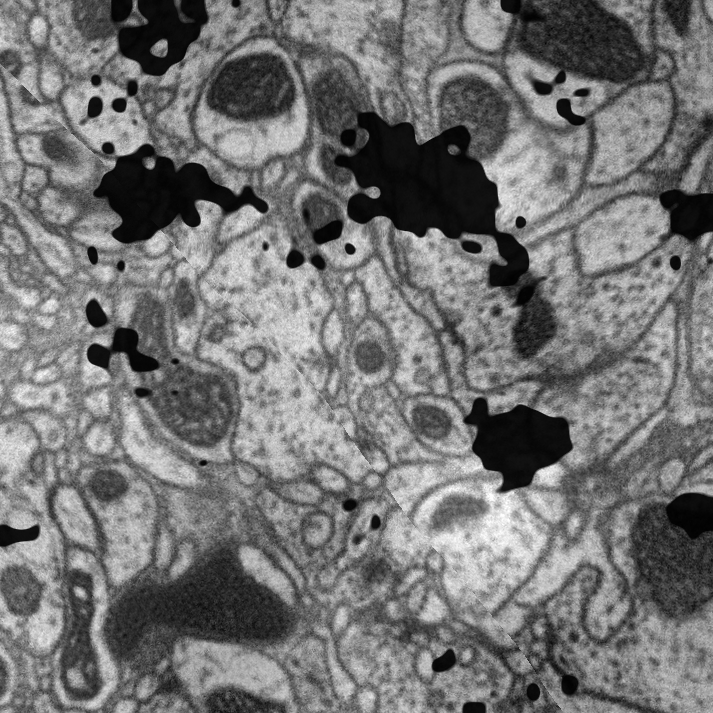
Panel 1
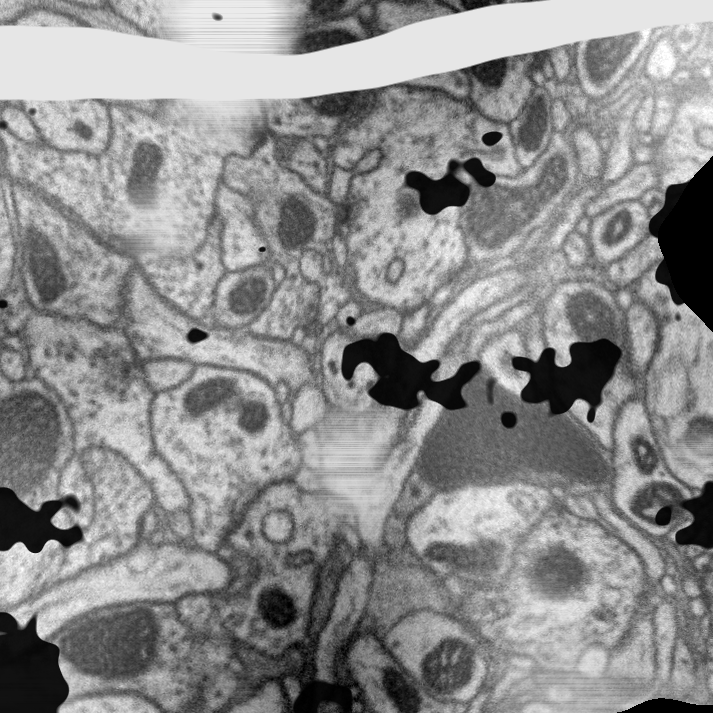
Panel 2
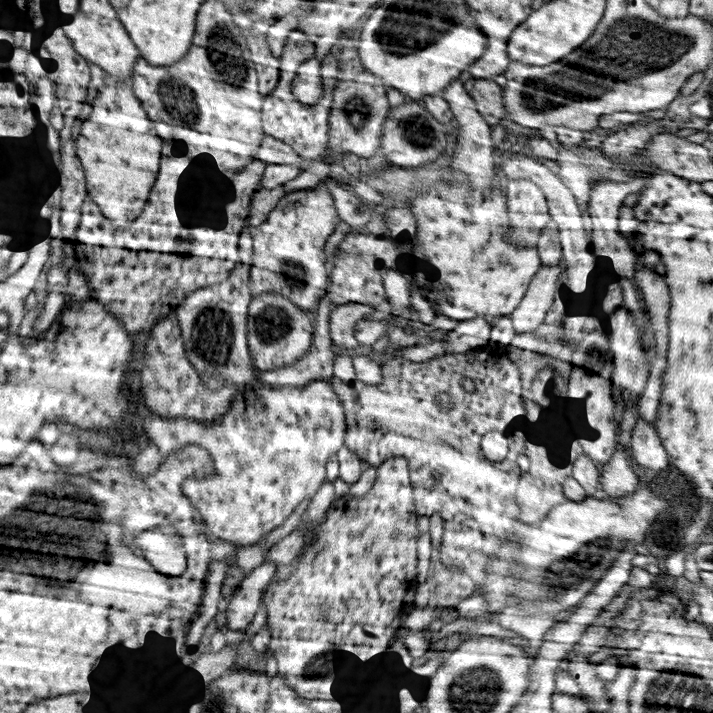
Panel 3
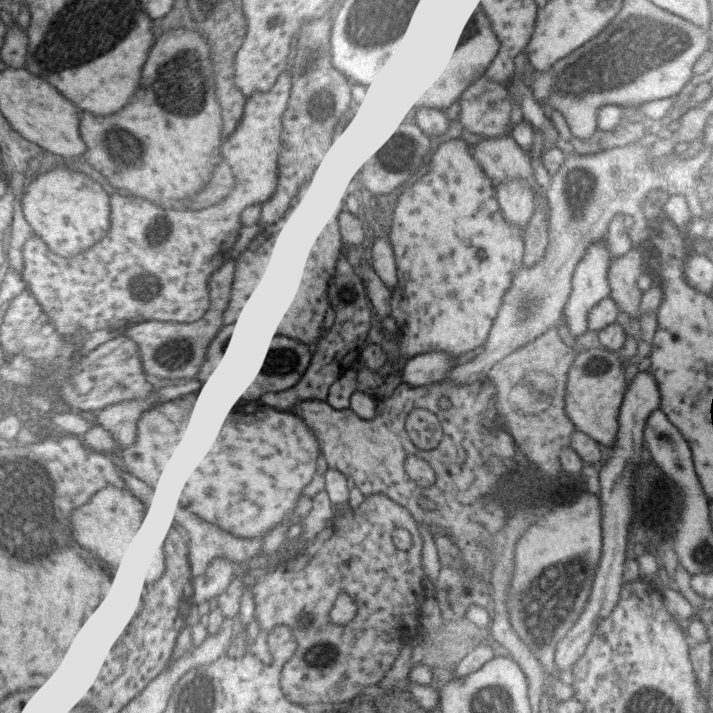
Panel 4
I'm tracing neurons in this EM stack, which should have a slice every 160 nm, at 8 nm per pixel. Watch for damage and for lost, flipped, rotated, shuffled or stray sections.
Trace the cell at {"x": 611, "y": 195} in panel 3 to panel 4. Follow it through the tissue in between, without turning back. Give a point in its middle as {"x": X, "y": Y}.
{"x": 590, "y": 282}

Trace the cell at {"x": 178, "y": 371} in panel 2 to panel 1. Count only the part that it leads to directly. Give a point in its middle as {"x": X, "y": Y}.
{"x": 552, "y": 506}

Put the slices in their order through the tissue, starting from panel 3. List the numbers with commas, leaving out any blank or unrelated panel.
3, 4, 1, 2

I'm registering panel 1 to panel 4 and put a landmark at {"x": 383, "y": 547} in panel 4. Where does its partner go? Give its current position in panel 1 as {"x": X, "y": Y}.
{"x": 382, "y": 651}

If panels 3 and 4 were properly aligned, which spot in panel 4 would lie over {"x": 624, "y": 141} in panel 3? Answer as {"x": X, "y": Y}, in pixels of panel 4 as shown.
{"x": 624, "y": 149}

